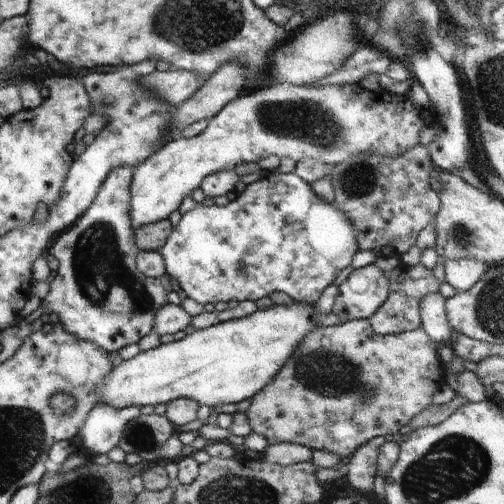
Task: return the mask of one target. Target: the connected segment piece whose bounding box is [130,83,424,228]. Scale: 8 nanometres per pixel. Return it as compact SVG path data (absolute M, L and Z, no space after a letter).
M274 84L264 86L254 92L244 92L230 104L226 104L216 116L209 120L208 127L194 136L186 139L178 136L168 141L150 158L138 164L134 169L132 180L132 200L130 208L132 212L132 224L136 228L150 223L156 223L168 219L170 214L180 209L182 200L191 194L195 188L199 188L208 176L220 170L234 170L239 164L246 162L257 163L258 160L276 155L288 157L298 162L304 158L316 158L326 164L328 172L332 168L360 152L372 152L380 156L396 158L402 150L408 150L418 144L418 133L422 130L422 116L414 108L414 104L408 100L407 94L396 96L381 90L369 92L360 84L344 84L344 86L294 86L292 84Z

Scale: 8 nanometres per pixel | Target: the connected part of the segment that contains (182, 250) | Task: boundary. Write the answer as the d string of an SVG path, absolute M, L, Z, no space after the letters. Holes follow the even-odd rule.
M264 172L262 178L258 178L256 182L244 187L240 187L238 190L238 196L236 200L232 200L226 206L214 206L206 207L202 206L201 203L196 204L196 208L188 210L186 214L182 214L179 224L172 228L170 236L166 240L166 243L158 251L160 256L162 256L162 262L164 262L165 273L174 278L178 284L180 284L181 290L186 292L188 298L196 301L198 304L217 304L218 302L243 302L251 301L258 302L259 298L264 298L268 296L271 292L284 292L288 294L292 300L298 304L312 304L320 298L322 290L334 282L334 278L338 276L340 270L344 270L354 254L358 252L358 240L356 240L356 228L352 226L352 220L348 220L348 216L344 212L340 212L340 208L334 208L332 202L324 202L320 196L316 196L316 192L312 192L310 184L306 183L302 178L296 176L296 174L280 174L278 172ZM286 218L292 220L292 224L286 222Z

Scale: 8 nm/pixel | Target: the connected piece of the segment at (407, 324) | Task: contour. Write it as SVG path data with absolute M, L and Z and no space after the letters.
M401 262L394 270L388 272L388 298L382 302L382 306L369 319L375 334L398 335L421 327L420 302L426 294L434 294L439 290L439 282L434 278L432 271L422 264L405 266Z

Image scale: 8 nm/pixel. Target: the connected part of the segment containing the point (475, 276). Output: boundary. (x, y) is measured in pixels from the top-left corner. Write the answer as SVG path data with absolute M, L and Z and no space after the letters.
M470 258L453 260L446 259L445 282L450 284L456 292L462 293L469 290L482 278L488 268L484 262Z

